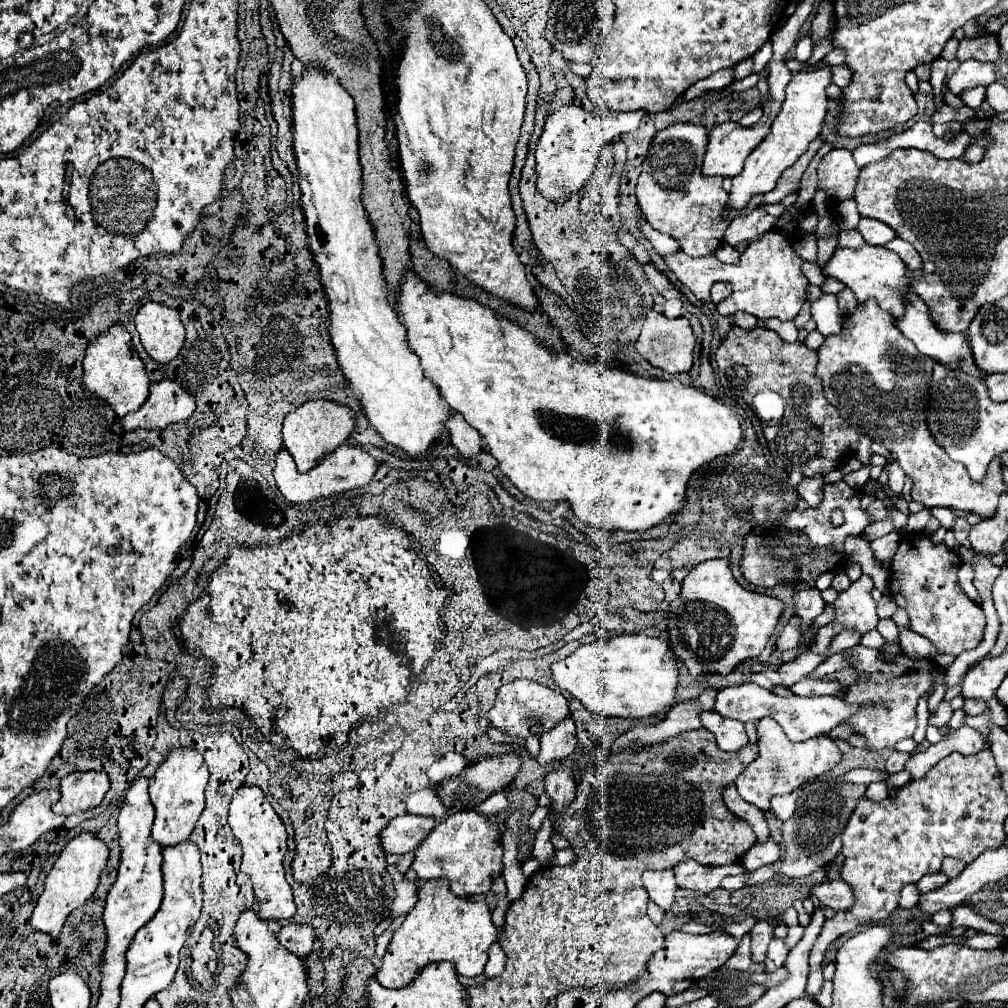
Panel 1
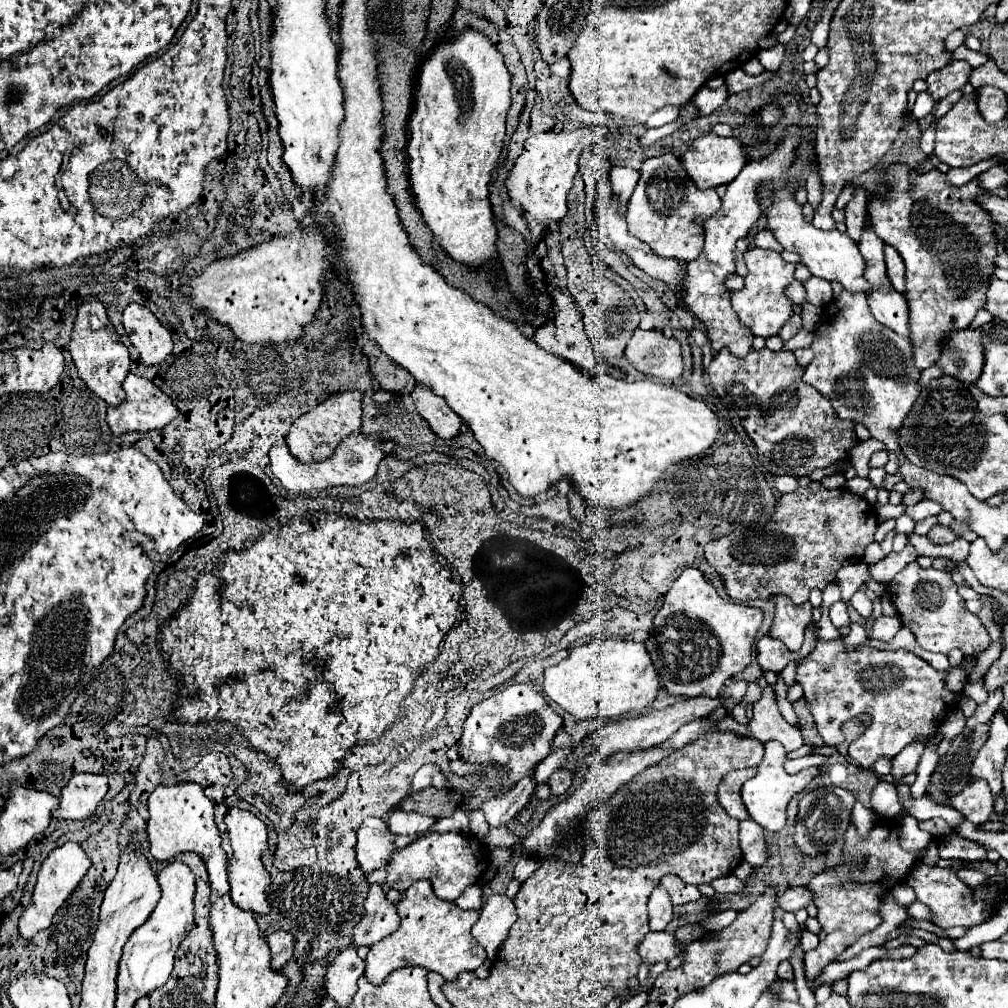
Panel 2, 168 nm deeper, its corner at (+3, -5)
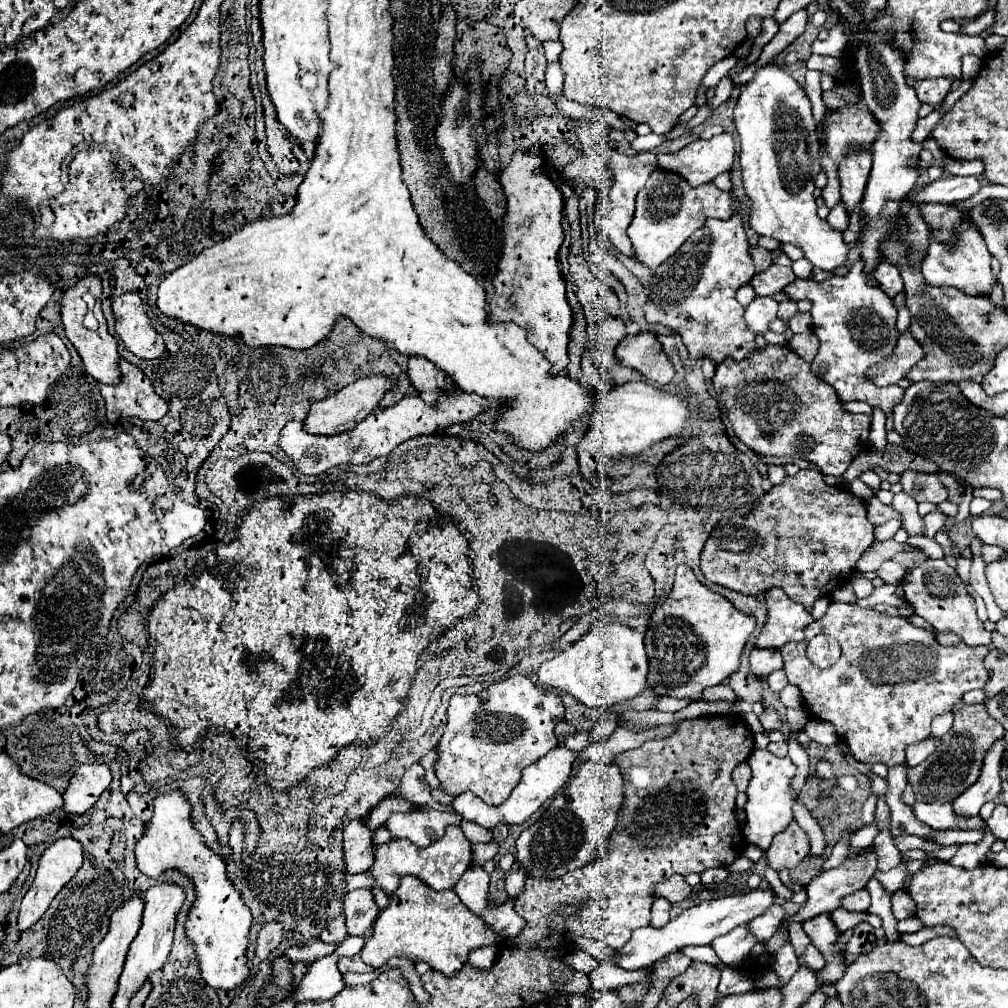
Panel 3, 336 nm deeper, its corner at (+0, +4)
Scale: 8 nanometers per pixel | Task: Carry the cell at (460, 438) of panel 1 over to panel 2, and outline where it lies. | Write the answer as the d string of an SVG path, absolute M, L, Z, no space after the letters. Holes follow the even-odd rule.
M415 382L409 398L415 404L415 410L427 420L431 430L441 438L455 438L461 432L463 420L447 406L443 398L431 392L429 386Z

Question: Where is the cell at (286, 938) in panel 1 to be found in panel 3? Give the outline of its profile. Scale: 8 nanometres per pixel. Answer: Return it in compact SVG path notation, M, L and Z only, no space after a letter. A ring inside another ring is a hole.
M266 923L264 925L264 929L258 933L258 947L256 947L256 955L262 959L262 961L266 961L268 959L268 955L280 945L280 941L282 941L282 929L284 925L282 923Z

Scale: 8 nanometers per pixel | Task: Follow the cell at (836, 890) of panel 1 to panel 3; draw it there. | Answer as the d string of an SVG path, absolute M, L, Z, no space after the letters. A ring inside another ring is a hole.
M756 889L756 891L742 893L742 895L720 897L720 899L712 899L712 901L704 901L700 905L688 907L676 919L672 919L668 925L664 925L660 929L650 927L650 925L636 929L632 933L632 939L628 941L628 945L624 945L618 951L616 963L622 969L642 969L642 967L654 965L658 959L682 949L682 947L710 945L716 937L726 935L732 929L736 929L738 925L744 925L744 923L752 921L754 917L762 915L770 905L774 905L774 901L776 901L776 893L772 889Z

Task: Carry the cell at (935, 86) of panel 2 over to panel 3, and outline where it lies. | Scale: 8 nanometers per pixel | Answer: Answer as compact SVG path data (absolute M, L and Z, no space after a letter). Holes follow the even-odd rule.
M936 77L936 79L926 79L926 81L918 81L916 83L916 93L918 99L922 103L930 103L930 105L938 105L938 101L942 101L946 97L946 93L952 87L952 79L950 77Z

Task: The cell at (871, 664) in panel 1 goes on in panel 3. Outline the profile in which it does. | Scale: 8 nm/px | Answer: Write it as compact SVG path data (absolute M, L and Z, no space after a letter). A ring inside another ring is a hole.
M832 601L826 615L818 621L812 621L804 629L804 635L806 639L802 643L786 643L780 649L788 681L800 687L804 703L818 719L836 727L836 733L850 745L856 761L868 765L884 763L892 767L904 763L906 747L920 743L930 735L932 719L950 711L966 691L982 689L988 679L988 671L984 667L984 657L990 651L988 647L970 647L966 643L942 647L930 631L910 625L904 617L890 617L874 609L862 609L842 601ZM820 633L836 637L842 647L842 655L840 661L836 661L832 667L818 671L818 667L812 665L804 655L804 641L808 643Z

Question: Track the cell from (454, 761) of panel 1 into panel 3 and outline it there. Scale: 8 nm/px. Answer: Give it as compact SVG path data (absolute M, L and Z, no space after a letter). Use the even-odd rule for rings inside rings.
M414 763L410 769L406 769L402 783L400 783L400 795L412 801L416 807L428 805L432 801L432 787L426 783L424 767L420 763Z

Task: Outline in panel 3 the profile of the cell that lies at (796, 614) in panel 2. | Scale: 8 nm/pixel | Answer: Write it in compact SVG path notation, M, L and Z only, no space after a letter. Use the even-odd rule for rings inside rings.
M770 589L766 593L768 621L756 639L756 647L782 647L786 641L802 641L804 627L812 621L812 613L792 601L782 589Z

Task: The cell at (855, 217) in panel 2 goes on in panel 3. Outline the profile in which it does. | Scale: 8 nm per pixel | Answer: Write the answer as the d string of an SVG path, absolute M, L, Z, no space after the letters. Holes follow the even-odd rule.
M862 153L862 157L854 157L854 161L846 161L846 165L842 165L842 169L838 171L840 187L842 187L842 203L848 215L862 201L870 167L872 167L872 155Z

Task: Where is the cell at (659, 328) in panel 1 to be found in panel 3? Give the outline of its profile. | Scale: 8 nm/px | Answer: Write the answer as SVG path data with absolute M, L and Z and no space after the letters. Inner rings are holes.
M640 331L636 335L626 335L616 347L618 359L642 371L644 379L654 381L656 385L666 385L674 377L674 365L666 355L664 347L652 331Z

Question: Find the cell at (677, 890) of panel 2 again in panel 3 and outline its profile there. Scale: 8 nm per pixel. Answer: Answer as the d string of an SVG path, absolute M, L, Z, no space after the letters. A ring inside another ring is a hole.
M672 875L668 881L660 883L658 889L654 889L654 895L656 895L656 897L658 897L658 895L660 895L660 897L666 897L670 903L678 903L678 901L690 897L690 893L692 893L692 887L690 887L690 885L686 883L686 879L680 877L680 875Z

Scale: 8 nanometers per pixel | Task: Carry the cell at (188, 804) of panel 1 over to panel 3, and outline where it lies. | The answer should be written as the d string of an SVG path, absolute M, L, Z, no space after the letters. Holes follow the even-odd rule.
M180 789L154 797L154 817L136 843L136 863L148 877L158 877L166 869L180 869L194 879L198 897L190 911L186 933L196 945L202 977L210 987L224 991L234 991L244 985L250 979L246 951L250 945L252 913L228 879L224 859L216 855L194 829L192 803Z

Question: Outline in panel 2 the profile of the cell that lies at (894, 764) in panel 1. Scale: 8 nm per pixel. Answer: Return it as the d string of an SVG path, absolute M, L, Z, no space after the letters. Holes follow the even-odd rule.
M879 782L871 794L873 798L873 810L879 818L895 818L899 812L903 812L903 804L897 796L897 788L889 782Z

